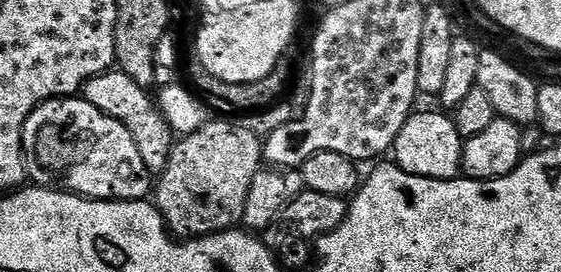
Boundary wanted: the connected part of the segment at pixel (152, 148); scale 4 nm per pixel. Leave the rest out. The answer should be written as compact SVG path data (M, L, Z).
M110 71L92 77L84 87L83 97L99 107L99 111L119 119L119 123L131 131L131 139L135 139L135 147L139 147L143 163L147 163L150 174L159 175L167 167L169 156L173 153L175 134L165 122L165 116L158 109L156 100L145 93L148 93L146 86L135 83L135 79L120 71Z

